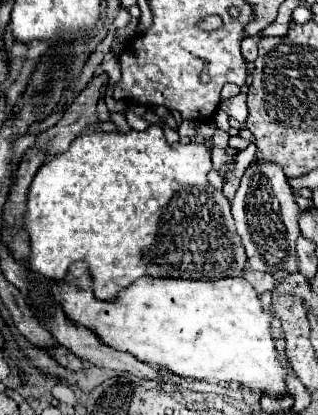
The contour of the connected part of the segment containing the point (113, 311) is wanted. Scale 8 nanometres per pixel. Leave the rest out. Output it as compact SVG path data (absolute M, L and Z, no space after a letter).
M77 263L69 271L65 283L55 287L55 299L61 305L63 313L79 323L89 327L105 341L105 345L117 351L129 351L139 361L149 365L159 365L169 369L175 375L191 377L197 381L209 383L239 383L249 391L269 395L273 399L287 395L285 375L291 369L291 363L279 361L277 339L271 335L273 315L265 311L257 291L243 277L227 277L219 281L191 281L191 279L137 279L127 291L121 291L119 299L113 303L103 303L93 297L91 277L85 273L85 265Z

